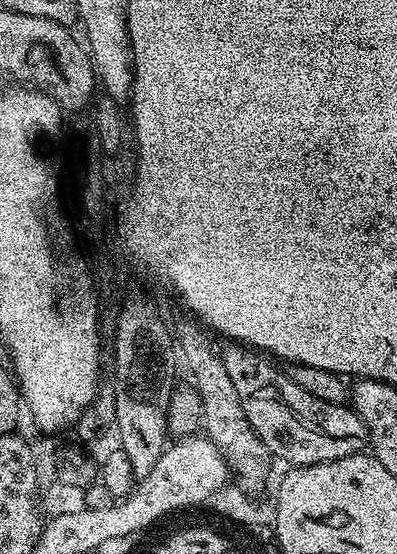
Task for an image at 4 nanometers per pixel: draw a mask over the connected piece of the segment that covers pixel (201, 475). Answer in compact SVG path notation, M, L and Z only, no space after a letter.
M185 436L177 443L170 445L159 456L155 468L147 472L145 478L134 485L129 495L137 502L137 522L140 525L149 524L155 517L161 518L172 510L181 510L184 506L197 506L208 503L212 490L215 490L224 478L226 463L216 445L205 436Z

